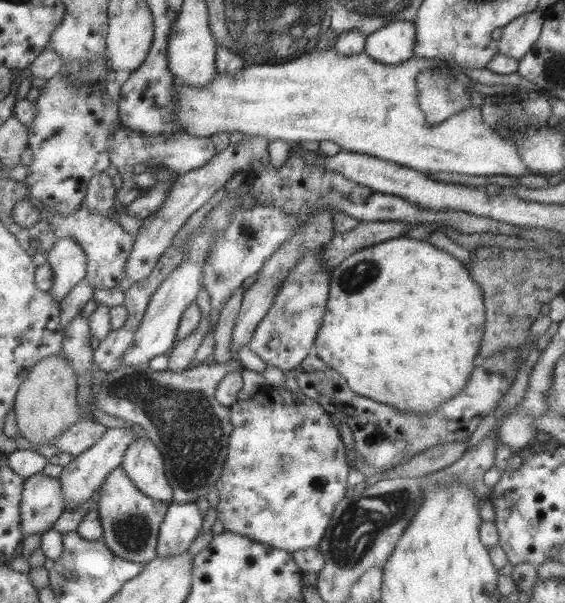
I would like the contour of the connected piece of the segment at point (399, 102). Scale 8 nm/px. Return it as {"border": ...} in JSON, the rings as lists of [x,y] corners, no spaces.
{"border":[[[333,48],[316,49],[313,51],[307,51],[307,54],[299,55],[299,58],[291,59],[291,62],[270,65],[247,65],[235,74],[215,73],[211,77],[211,80],[202,87],[195,88],[187,83],[175,80],[174,104],[176,104],[176,107],[174,108],[172,118],[174,118],[174,122],[176,122],[178,126],[182,126],[182,132],[193,136],[209,136],[216,132],[241,132],[244,136],[261,136],[269,141],[273,141],[275,139],[284,140],[290,145],[299,144],[303,141],[335,141],[337,146],[340,146],[340,150],[380,158],[381,160],[410,168],[419,173],[445,172],[487,177],[494,175],[511,177],[531,175],[531,170],[527,170],[527,166],[523,166],[523,158],[519,158],[519,154],[515,154],[515,146],[511,146],[511,142],[507,142],[507,138],[499,138],[499,134],[495,134],[495,130],[491,130],[491,124],[493,124],[493,118],[495,118],[494,105],[485,106],[485,110],[481,110],[481,108],[479,108],[479,110],[471,110],[471,118],[467,118],[467,107],[465,107],[465,110],[461,109],[458,113],[451,115],[451,122],[443,121],[443,130],[435,130],[435,125],[429,125],[425,122],[423,113],[419,110],[419,105],[417,104],[418,92],[416,89],[415,75],[425,69],[435,68],[437,66],[439,66],[439,60],[437,59],[428,59],[416,56],[411,56],[406,61],[400,62],[399,64],[395,63],[388,65],[374,61],[363,51],[359,54],[343,56],[343,54],[339,54]]]}

